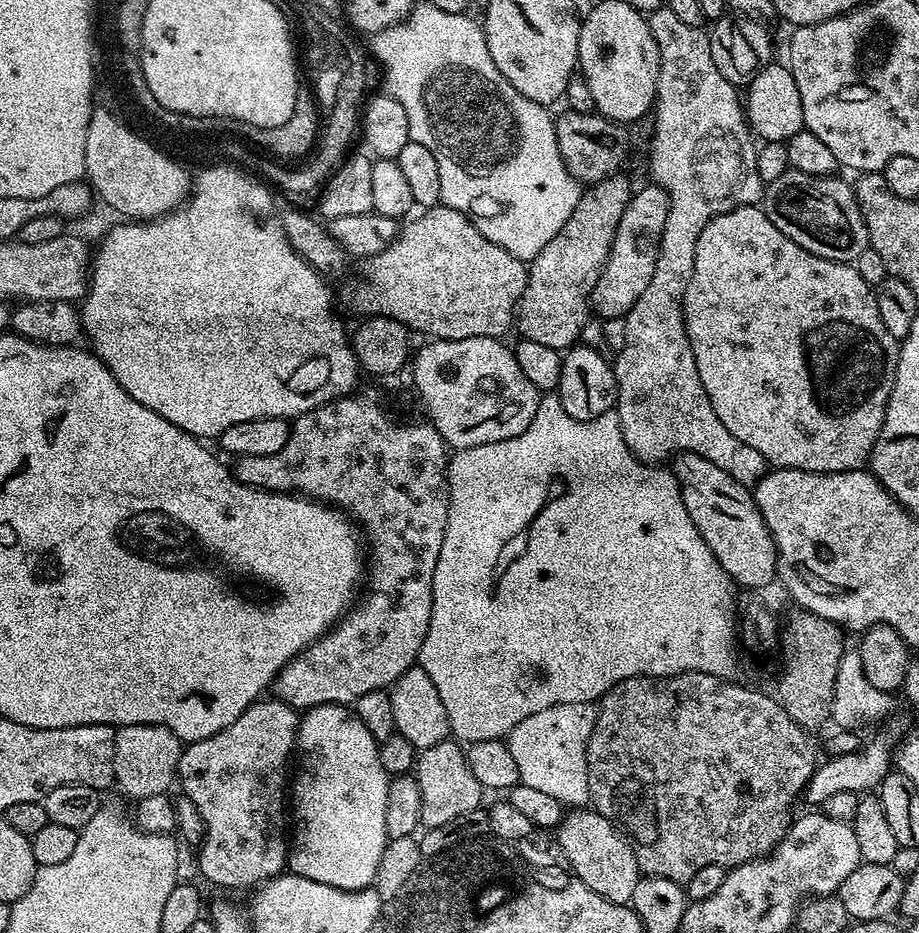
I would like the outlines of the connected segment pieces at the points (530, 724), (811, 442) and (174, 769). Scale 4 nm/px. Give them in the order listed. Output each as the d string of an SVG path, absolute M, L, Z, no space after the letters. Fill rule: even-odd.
M570 702L550 706L546 710L538 710L538 714L530 714L530 718L522 718L522 722L518 722L506 737L510 755L518 765L520 783L550 794L550 798L558 798L558 802L565 806L587 805L586 746L590 742L590 734L594 734L596 710L595 703Z
M747 204L731 208L706 222L702 234L698 234L694 270L684 291L684 325L690 338L690 350L694 350L698 378L702 378L702 386L710 398L710 406L714 406L714 414L718 414L722 426L726 426L738 442L754 446L754 450L758 450L758 454L762 454L772 468L797 468L803 472L855 472L869 463L894 386L900 346L878 315L873 285L867 284L851 263L810 254L810 250L798 246L798 242L786 238L786 234L779 231L778 226L770 222L763 207Z
M139 724L116 728L114 742L114 774L115 783L133 801L150 798L151 795L162 795L174 784L180 767L182 741L169 728L157 724Z

